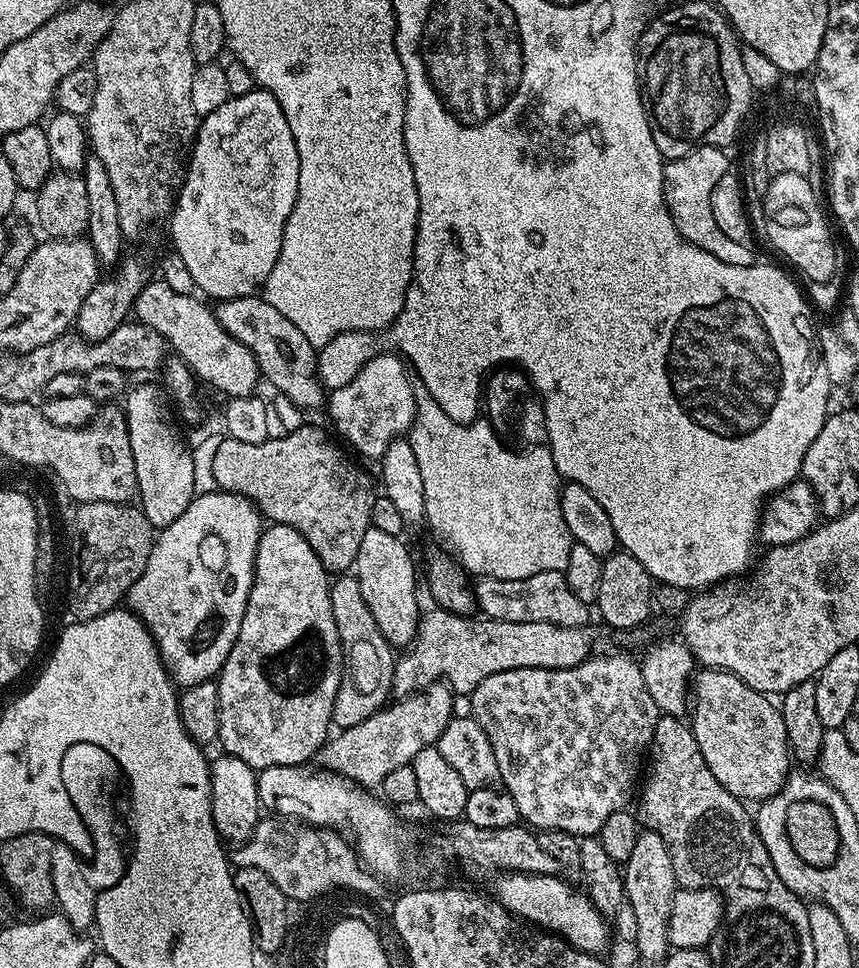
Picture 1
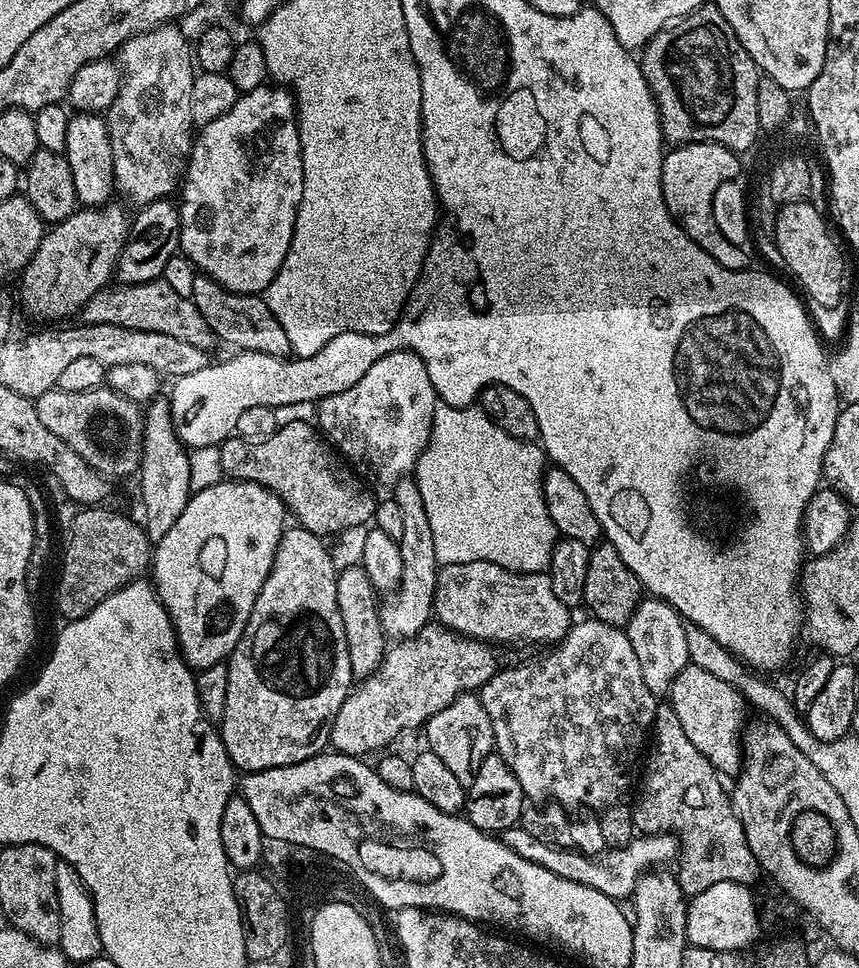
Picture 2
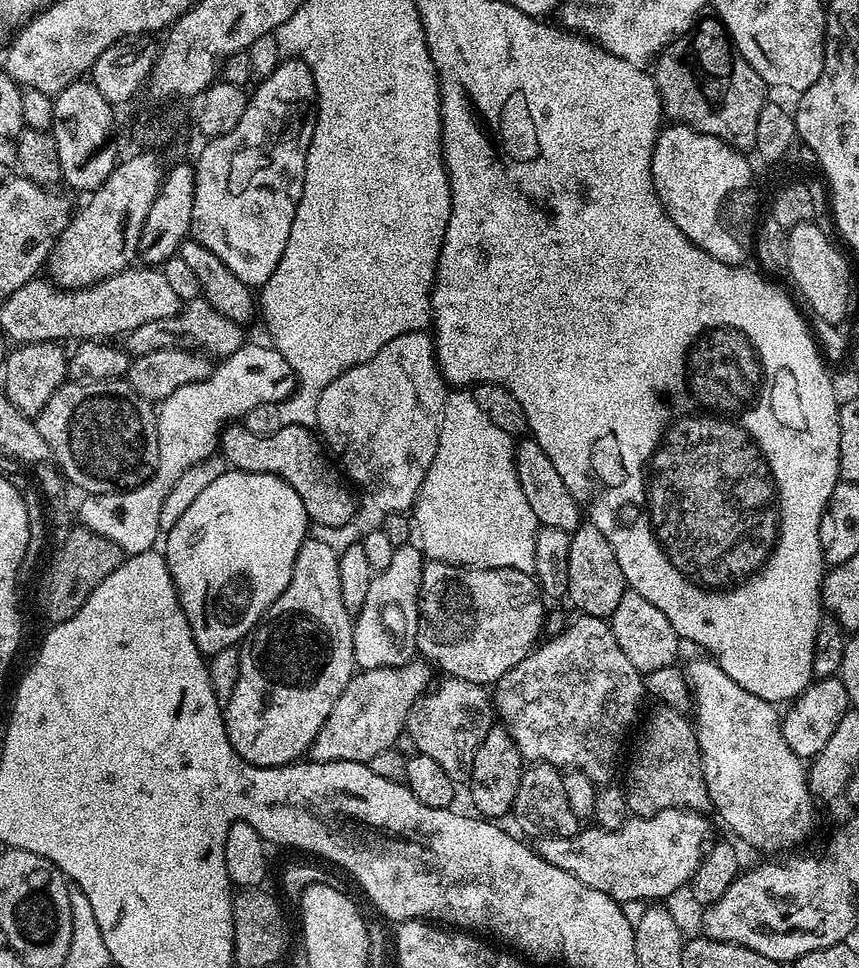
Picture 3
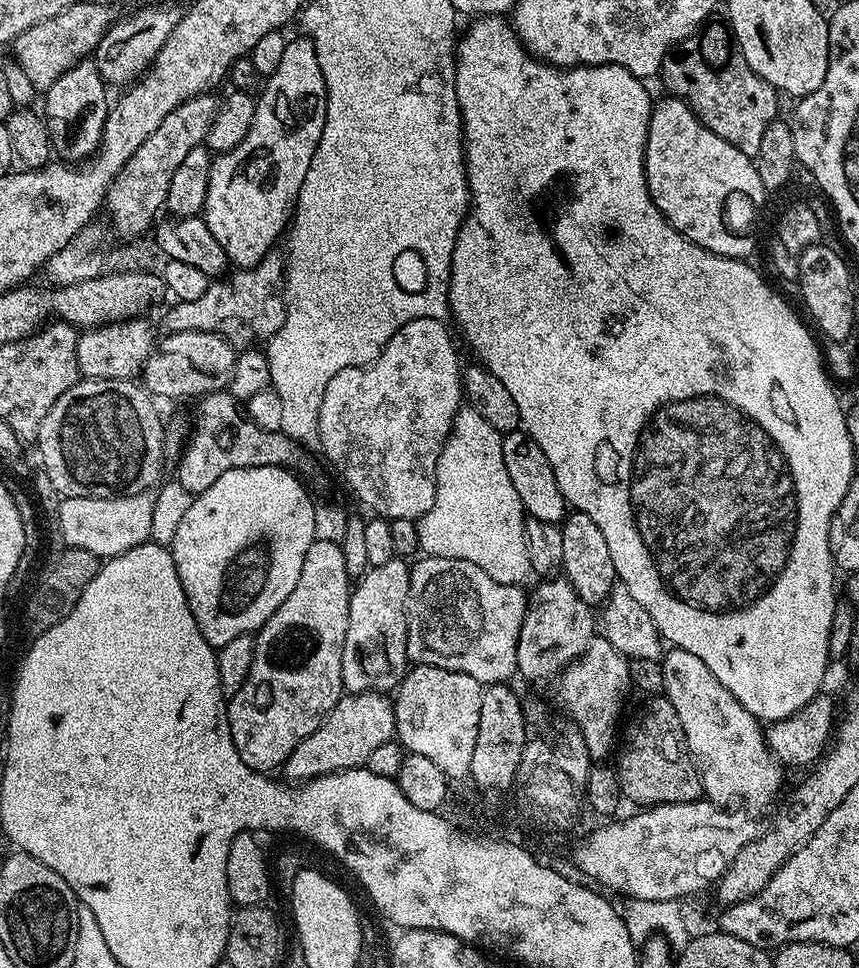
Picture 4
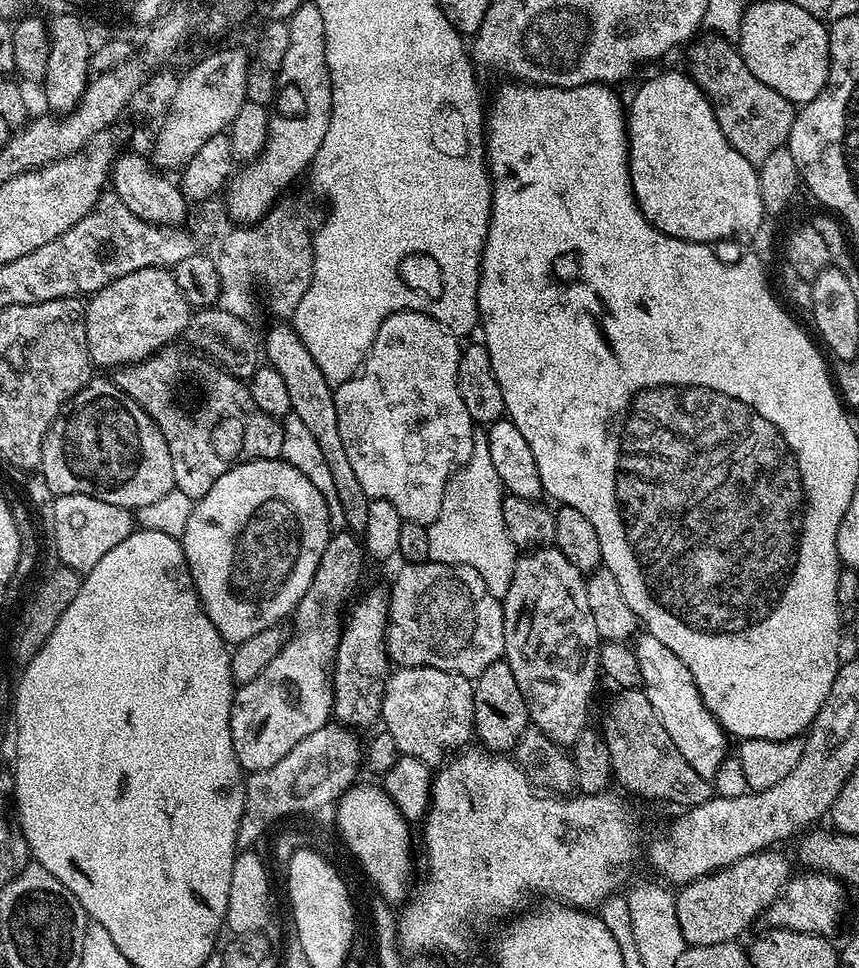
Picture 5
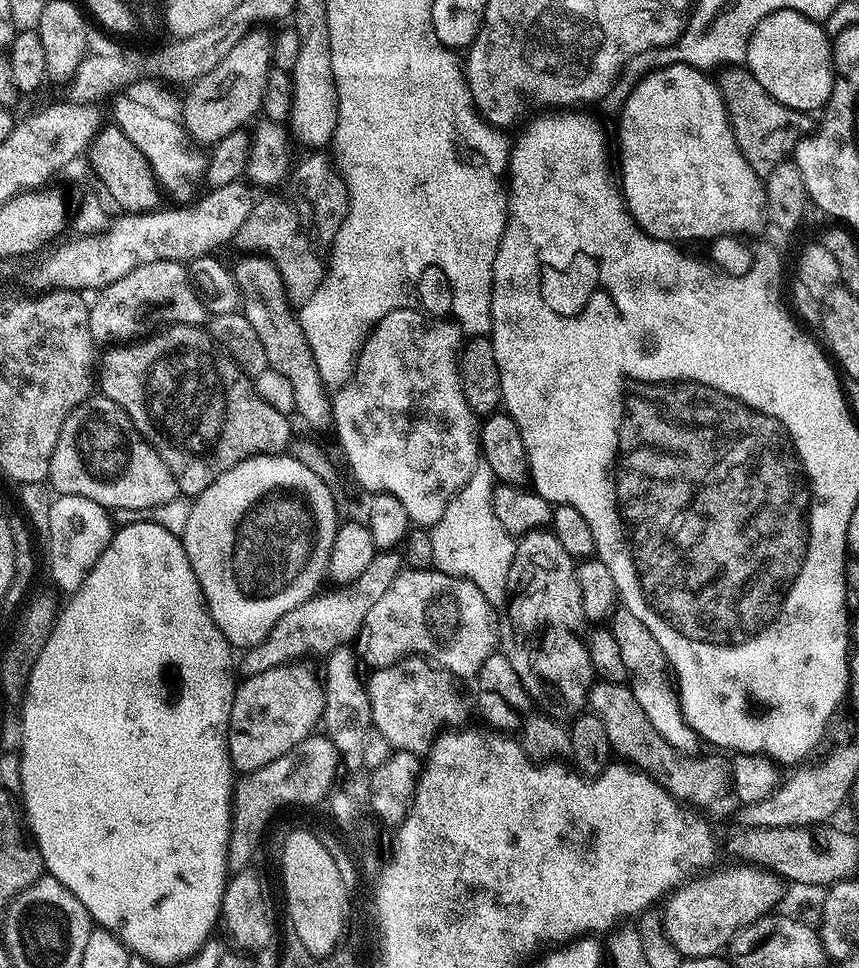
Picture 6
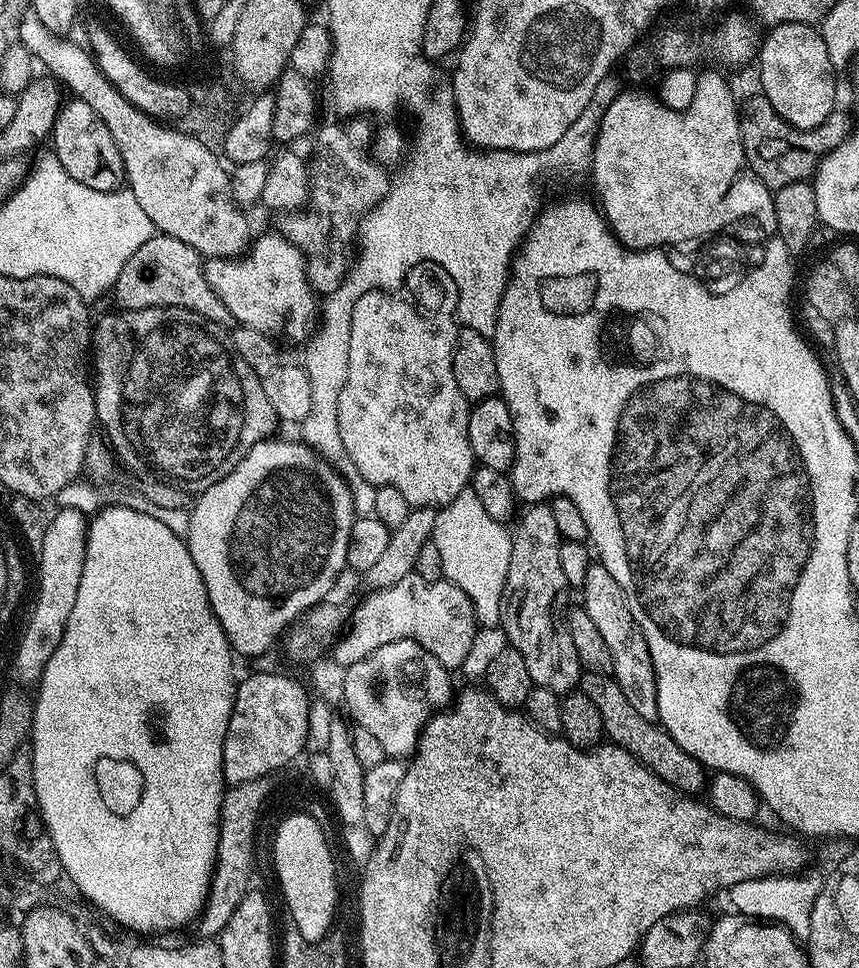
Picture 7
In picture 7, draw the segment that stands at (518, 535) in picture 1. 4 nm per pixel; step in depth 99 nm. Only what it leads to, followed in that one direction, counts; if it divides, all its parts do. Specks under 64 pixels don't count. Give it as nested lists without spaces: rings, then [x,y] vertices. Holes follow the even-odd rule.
[[[466,490],[437,511],[431,536],[442,557],[444,579],[464,591],[474,606],[477,625],[485,624],[488,628],[500,624],[500,605],[504,602],[506,574],[510,570],[512,537],[509,529],[504,528],[507,527],[501,521],[486,514],[482,502],[478,502],[478,494]]]

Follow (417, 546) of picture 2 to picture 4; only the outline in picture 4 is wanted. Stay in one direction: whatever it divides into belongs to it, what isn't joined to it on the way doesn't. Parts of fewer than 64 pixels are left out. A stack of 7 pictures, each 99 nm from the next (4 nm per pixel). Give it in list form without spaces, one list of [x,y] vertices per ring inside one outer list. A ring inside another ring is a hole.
[[[393,558],[383,566],[371,566],[363,576],[355,581],[350,598],[350,614],[346,626],[346,642],[342,650],[342,682],[345,693],[377,692],[389,693],[399,685],[404,673],[410,667],[406,650],[406,598],[410,590],[409,561],[404,558]]]

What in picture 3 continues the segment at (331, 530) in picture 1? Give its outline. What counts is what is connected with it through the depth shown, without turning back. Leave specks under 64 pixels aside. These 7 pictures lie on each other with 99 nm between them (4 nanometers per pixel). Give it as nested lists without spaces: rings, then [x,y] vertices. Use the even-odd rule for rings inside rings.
[[[232,422],[221,432],[218,445],[219,455],[223,456],[225,465],[231,466],[235,471],[265,472],[285,480],[298,494],[298,498],[302,498],[302,504],[306,506],[306,514],[312,524],[343,528],[353,523],[356,500],[352,497],[353,489],[346,483],[341,469],[329,459],[326,452],[324,457],[323,451],[325,449],[317,433],[300,424],[285,424],[274,434],[259,436],[250,434],[250,430],[246,430],[243,423]]]

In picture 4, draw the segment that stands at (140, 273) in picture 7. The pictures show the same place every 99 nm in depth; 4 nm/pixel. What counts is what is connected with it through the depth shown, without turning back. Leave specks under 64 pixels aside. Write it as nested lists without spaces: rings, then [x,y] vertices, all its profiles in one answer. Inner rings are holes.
[[[148,318],[115,320],[112,324],[101,324],[99,328],[83,329],[78,335],[78,366],[80,375],[86,380],[132,380],[144,371],[144,363],[156,346],[158,332],[152,329]]]

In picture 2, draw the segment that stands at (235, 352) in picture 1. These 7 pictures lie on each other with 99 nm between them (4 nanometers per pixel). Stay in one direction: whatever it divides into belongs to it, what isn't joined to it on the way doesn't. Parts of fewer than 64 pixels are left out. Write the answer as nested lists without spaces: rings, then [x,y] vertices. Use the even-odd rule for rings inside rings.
[[[162,278],[141,284],[105,287],[104,291],[94,294],[86,301],[82,309],[82,320],[86,324],[154,330],[158,334],[170,334],[170,338],[179,338],[181,342],[190,342],[190,346],[205,350],[211,349],[211,344],[214,344],[212,332],[206,326],[202,314],[198,314],[198,306],[194,306],[189,297],[177,294],[172,287],[166,286]]]

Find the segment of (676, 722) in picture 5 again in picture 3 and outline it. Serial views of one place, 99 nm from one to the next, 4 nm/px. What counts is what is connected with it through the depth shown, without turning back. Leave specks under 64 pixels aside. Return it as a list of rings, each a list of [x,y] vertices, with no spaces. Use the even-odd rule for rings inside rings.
[[[711,658],[692,660],[686,667],[688,687],[694,701],[694,727],[700,747],[702,774],[706,778],[706,790],[711,807],[748,844],[764,852],[780,852],[800,844],[816,828],[816,807],[812,791],[808,789],[808,773],[801,757],[790,750],[784,737],[781,713],[768,701],[742,690],[726,670],[722,670]]]

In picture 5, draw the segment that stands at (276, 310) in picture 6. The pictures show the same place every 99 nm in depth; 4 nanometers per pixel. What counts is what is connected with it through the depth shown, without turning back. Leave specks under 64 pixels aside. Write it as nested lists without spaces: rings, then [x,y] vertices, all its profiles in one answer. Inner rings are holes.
[[[276,322],[273,325],[273,328],[262,336],[263,355],[270,367],[278,370],[278,374],[282,374],[282,379],[286,382],[292,407],[291,415],[297,416],[310,429],[310,434],[314,434],[318,447],[326,457],[326,466],[334,477],[334,487],[342,502],[344,528],[353,534],[363,534],[370,511],[369,498],[366,490],[362,490],[362,485],[350,466],[350,458],[346,458],[346,446],[342,446],[342,434],[338,434],[338,410],[333,385],[326,382],[322,370],[318,370],[318,362],[310,358],[310,352],[306,350],[306,346],[302,346],[302,340],[298,338],[296,329],[291,323]]]

